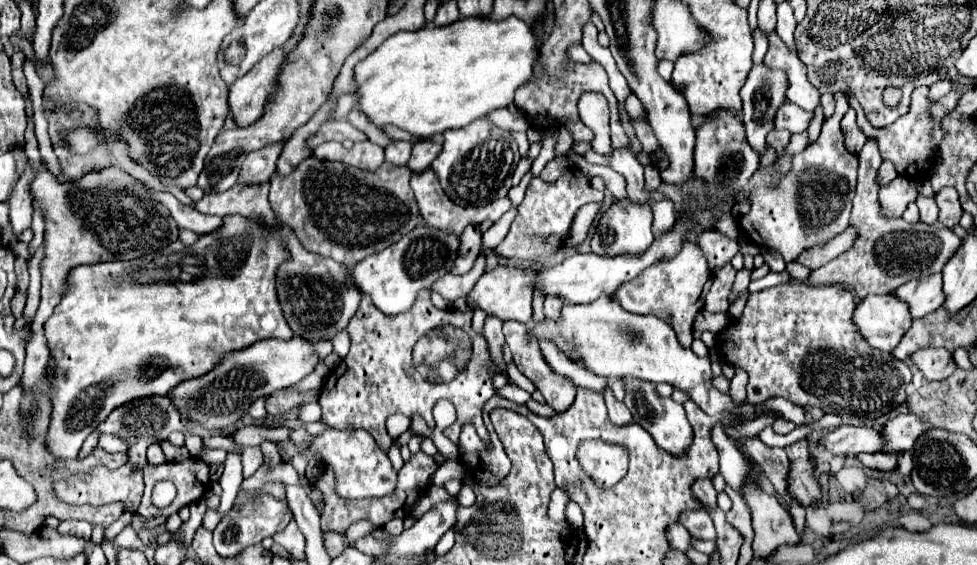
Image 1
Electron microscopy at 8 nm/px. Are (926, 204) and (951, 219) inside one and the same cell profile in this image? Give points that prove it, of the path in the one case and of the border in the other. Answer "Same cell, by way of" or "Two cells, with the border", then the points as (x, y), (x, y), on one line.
Two cells, with the border (934, 196), (937, 206), (939, 207), (938, 224)

